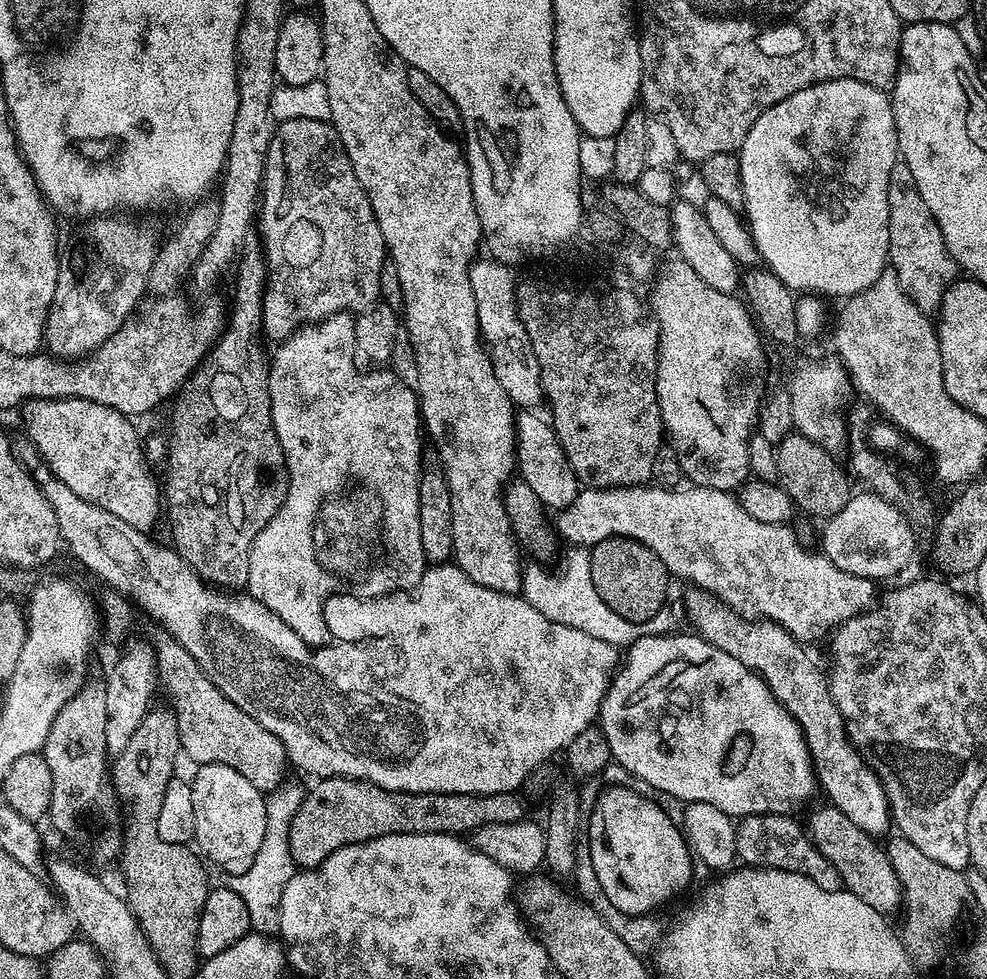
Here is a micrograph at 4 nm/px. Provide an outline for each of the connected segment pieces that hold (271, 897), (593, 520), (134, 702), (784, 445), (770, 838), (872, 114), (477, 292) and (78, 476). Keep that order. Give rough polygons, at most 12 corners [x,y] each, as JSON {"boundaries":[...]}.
{"boundaries":[[[291,807],[267,809],[252,864],[230,887],[253,932],[280,930],[280,895],[294,874]],[[581,487],[565,545],[642,542],[693,589],[795,640],[877,581],[758,522],[732,492]],[[136,640],[103,681],[106,746],[126,750],[150,710],[154,652]],[[791,434],[775,445],[778,483],[801,513],[825,522],[853,481],[821,444]],[[791,815],[736,824],[736,855],[753,868],[797,872],[827,892],[838,870]],[[806,86],[750,126],[742,212],[793,293],[889,267],[885,89]],[[477,259],[470,286],[494,378],[520,410],[541,403],[517,277]],[[25,400],[24,432],[78,498],[148,530],[158,484],[131,419]]]}

